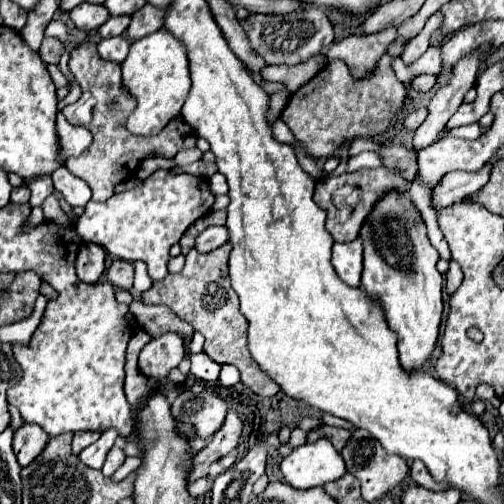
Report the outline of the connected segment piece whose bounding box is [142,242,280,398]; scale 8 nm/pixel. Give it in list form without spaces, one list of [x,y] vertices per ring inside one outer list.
[[[226,242],[222,244],[220,248],[216,248],[214,252],[208,252],[208,254],[198,254],[194,250],[190,250],[186,254],[186,264],[184,268],[178,272],[178,274],[168,274],[164,280],[158,280],[152,284],[152,288],[148,292],[142,294],[142,302],[144,304],[166,304],[170,306],[176,316],[188,324],[194,326],[194,330],[202,332],[206,342],[204,342],[204,352],[218,364],[232,364],[240,370],[240,376],[242,376],[242,384],[246,384],[254,394],[258,396],[274,396],[280,388],[258,368],[258,364],[254,364],[254,360],[248,356],[248,346],[246,346],[246,328],[248,328],[248,322],[244,318],[244,314],[240,312],[238,308],[238,296],[236,292],[232,290],[230,286],[230,280],[228,280],[228,254],[232,250],[232,244]]]

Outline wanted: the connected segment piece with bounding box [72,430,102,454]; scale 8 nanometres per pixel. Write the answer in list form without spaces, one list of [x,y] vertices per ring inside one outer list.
[[[100,430],[98,432],[76,432],[74,438],[72,438],[72,452],[80,454],[80,450],[84,450],[90,444],[94,444],[100,438],[100,434],[102,434]]]

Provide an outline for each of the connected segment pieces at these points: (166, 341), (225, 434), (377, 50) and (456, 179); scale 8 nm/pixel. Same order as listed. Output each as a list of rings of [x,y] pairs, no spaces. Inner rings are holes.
[[[166,332],[152,338],[138,356],[138,368],[144,376],[162,382],[172,368],[176,368],[184,358],[182,338],[174,332]]]
[[[230,410],[224,426],[212,436],[212,440],[206,444],[206,448],[194,456],[194,470],[190,472],[190,482],[198,480],[198,478],[206,478],[210,464],[220,460],[222,456],[226,456],[228,452],[232,452],[238,446],[240,434],[242,434],[242,420],[238,418],[238,414],[234,410]]]
[[[386,28],[370,36],[348,36],[342,42],[334,42],[328,50],[328,60],[342,60],[352,74],[368,74],[388,44],[396,38],[398,28]]]
[[[484,164],[478,172],[448,172],[434,194],[436,206],[450,206],[474,192],[478,192],[490,178],[492,164]]]

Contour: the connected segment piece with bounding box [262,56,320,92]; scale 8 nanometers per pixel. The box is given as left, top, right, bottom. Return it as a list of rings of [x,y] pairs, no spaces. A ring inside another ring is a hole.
[[[314,56],[314,60],[308,60],[306,64],[298,64],[298,68],[278,68],[278,66],[266,66],[262,70],[264,80],[282,82],[290,92],[298,90],[298,86],[306,84],[312,76],[318,72],[318,60],[320,56]]]

